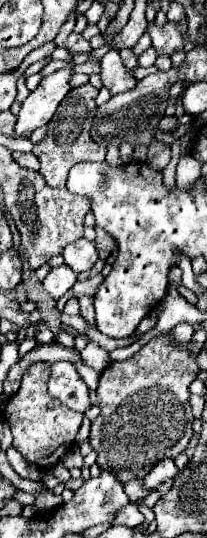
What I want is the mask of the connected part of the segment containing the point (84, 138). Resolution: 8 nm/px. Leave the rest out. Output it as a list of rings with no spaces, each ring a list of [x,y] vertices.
[[[84,84],[80,88],[72,88],[66,94],[66,98],[60,102],[58,110],[54,112],[54,118],[48,122],[46,138],[34,146],[32,152],[42,162],[40,174],[44,176],[48,186],[64,186],[68,170],[74,164],[78,164],[78,162],[84,162],[84,160],[100,162],[100,160],[104,160],[106,148],[96,144],[90,138],[90,126],[92,126],[92,118],[96,114],[96,104],[94,104],[96,96],[98,96],[98,90],[92,84]]]

